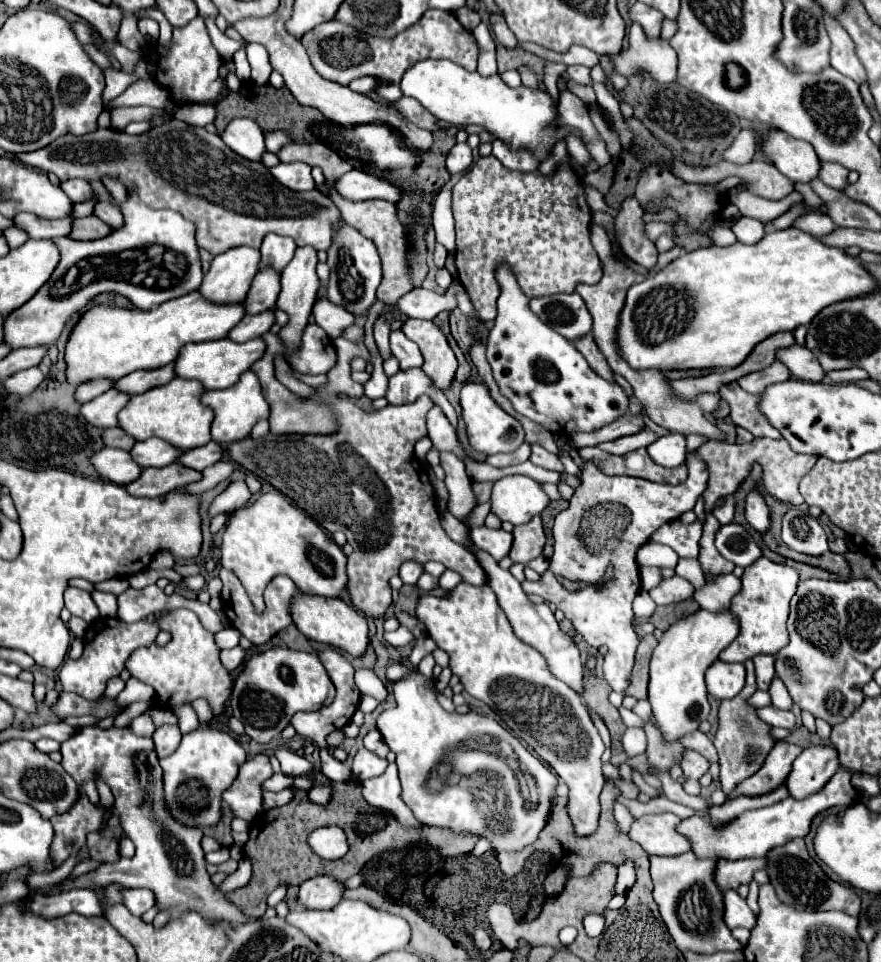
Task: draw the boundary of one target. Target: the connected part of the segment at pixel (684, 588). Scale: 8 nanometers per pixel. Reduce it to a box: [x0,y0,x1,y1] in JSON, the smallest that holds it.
[649,576,695,606]

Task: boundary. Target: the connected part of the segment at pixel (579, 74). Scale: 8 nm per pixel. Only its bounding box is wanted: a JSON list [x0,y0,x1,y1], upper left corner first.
[567,66,593,86]

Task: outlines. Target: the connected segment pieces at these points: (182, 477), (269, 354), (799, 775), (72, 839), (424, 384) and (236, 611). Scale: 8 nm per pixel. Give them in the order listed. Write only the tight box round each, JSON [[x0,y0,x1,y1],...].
[[125,464,203,498],[251,332,335,434],[785,746,839,800],[51,794,101,868],[385,368,459,428],[219,568,297,644]]

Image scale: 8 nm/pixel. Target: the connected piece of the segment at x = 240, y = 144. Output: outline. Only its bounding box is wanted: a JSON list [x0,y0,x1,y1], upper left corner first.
[223,118,265,162]

